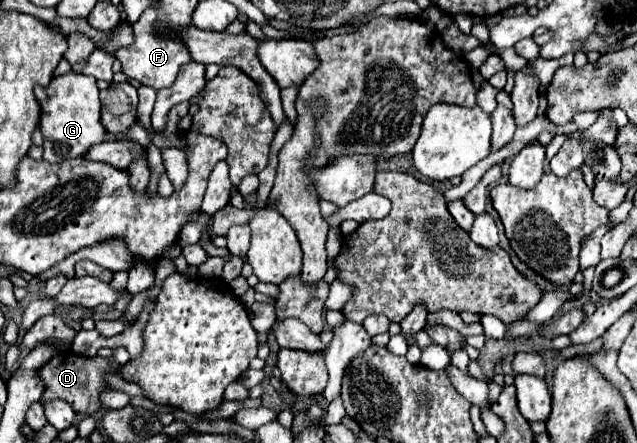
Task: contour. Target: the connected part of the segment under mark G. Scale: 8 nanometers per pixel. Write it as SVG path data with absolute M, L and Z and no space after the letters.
M65 73L53 77L43 95L41 103L41 133L45 137L43 159L49 163L61 163L67 157L85 157L89 147L105 141L105 127L101 125L101 99L93 77L79 73Z

